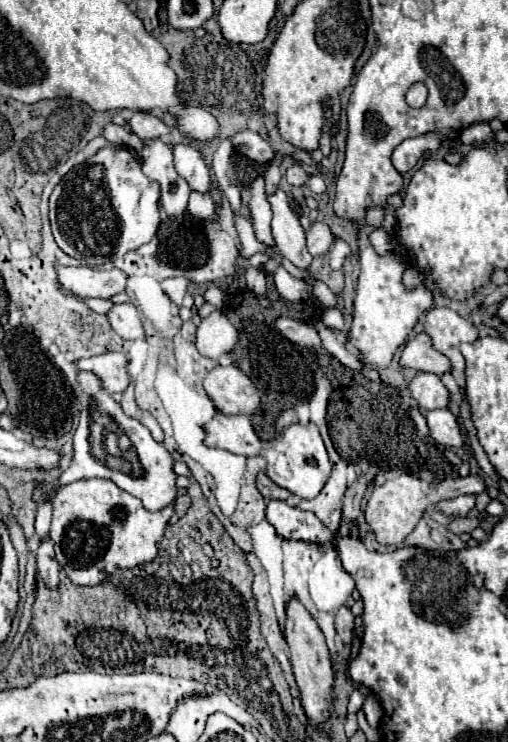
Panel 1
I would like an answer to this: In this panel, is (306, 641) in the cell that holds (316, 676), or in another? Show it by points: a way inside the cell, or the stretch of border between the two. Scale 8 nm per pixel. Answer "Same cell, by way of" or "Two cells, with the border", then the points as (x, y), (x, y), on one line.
Same cell, by way of (311, 659)

